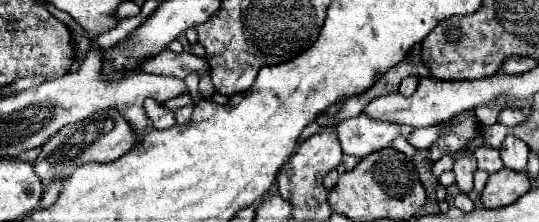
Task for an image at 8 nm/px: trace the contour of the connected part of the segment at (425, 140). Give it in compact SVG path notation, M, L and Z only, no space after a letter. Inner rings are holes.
M430 126L430 128L422 128L422 130L412 130L406 140L408 140L416 150L426 150L426 148L430 148L432 142L436 142L436 138L440 136L440 128L442 128L442 126Z

